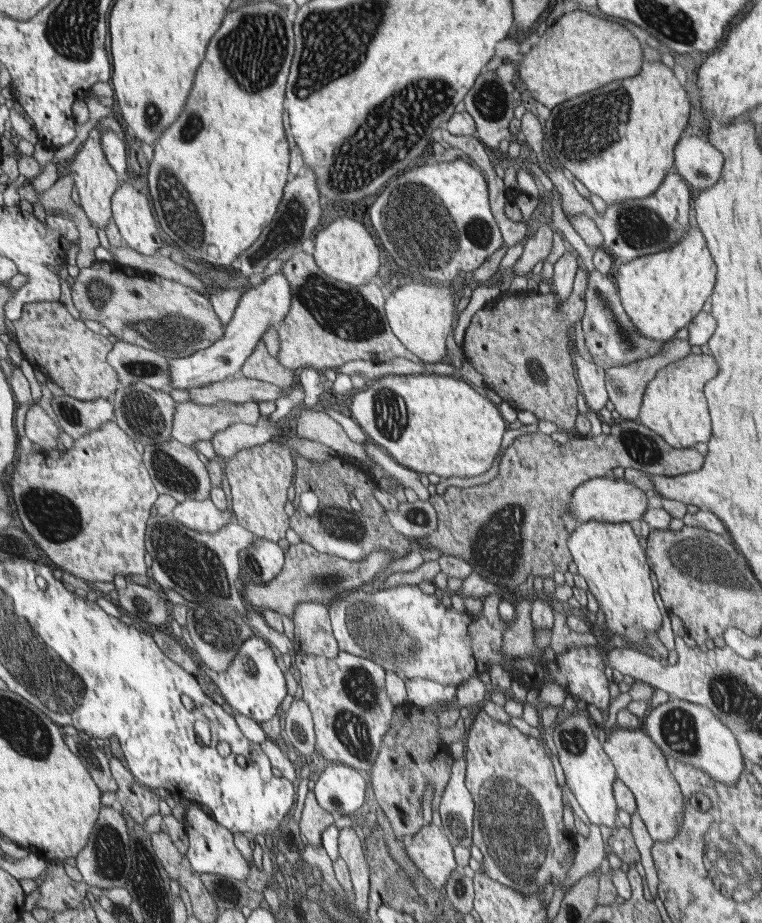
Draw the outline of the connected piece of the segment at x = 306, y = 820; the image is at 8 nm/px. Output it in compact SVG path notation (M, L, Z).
M310 778L308 783L308 794L304 802L304 808L300 813L301 834L306 838L306 844L310 844L318 849L321 848L322 834L326 828L334 824L335 818L318 804L314 794L315 778Z

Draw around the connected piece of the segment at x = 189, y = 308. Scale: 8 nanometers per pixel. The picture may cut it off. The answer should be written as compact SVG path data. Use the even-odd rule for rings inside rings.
M96 261L81 268L71 287L74 306L82 320L96 320L120 341L158 353L168 360L182 359L215 345L226 333L208 296L172 279L140 271L116 261Z

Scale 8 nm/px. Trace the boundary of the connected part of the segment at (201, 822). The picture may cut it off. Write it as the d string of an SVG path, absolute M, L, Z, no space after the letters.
M196 804L186 808L184 822L186 835L189 839L187 861L195 871L207 874L220 874L224 877L234 878L238 881L246 881L251 874L251 864L242 857L234 844L233 833L227 827L221 826L204 808Z

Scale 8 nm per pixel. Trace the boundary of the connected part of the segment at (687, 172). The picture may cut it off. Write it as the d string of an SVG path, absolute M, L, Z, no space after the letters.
M692 136L676 145L676 170L694 189L711 187L721 175L723 154L706 138Z

